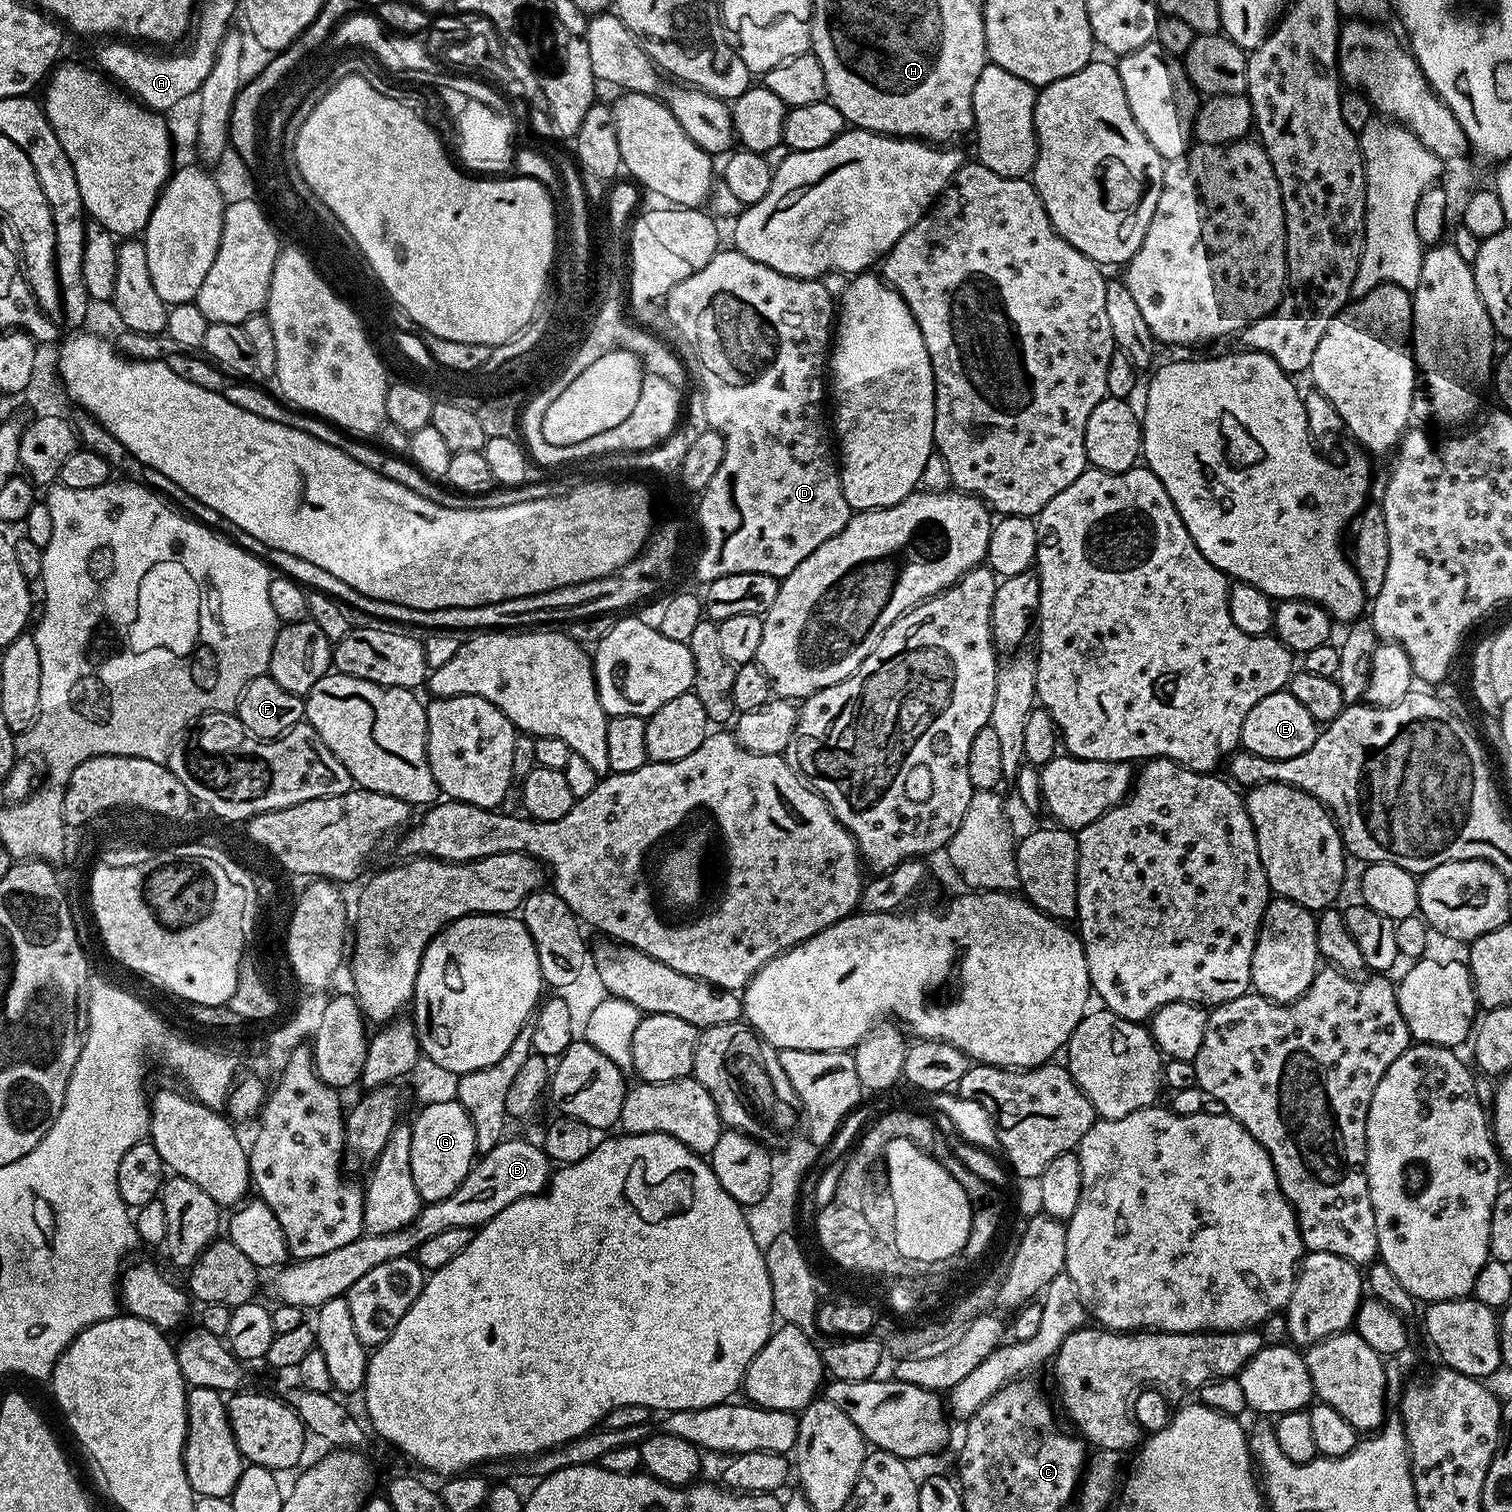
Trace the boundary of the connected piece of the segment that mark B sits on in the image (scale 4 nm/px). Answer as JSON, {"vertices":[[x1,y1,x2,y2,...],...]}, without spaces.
{"vertices":[[501,1140,494,1150,483,1153,472,1165,468,1176,444,1200,433,1204,425,1203,419,1214,402,1230,390,1234,362,1234,354,1242,342,1246,338,1250,330,1250,330,1254,318,1254,318,1258,296,1260,279,1269,280,1277,276,1280,276,1292,285,1304,293,1304,296,1308,315,1310,320,1305,330,1302,330,1298,344,1296,370,1270,382,1266,382,1262,390,1262,394,1258,412,1256,434,1234,442,1234,442,1230,455,1228,479,1229,494,1219,506,1206,515,1200,527,1196,538,1196,548,1187,554,1171,553,1161,549,1160,539,1143,531,1144,528,1140]]}

